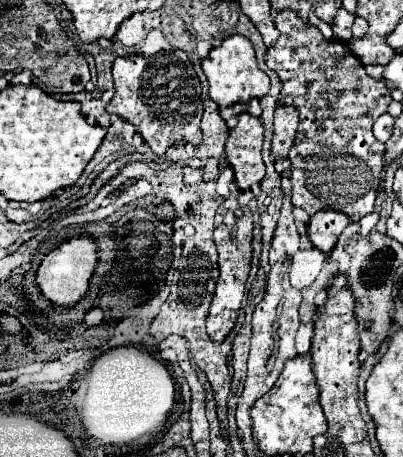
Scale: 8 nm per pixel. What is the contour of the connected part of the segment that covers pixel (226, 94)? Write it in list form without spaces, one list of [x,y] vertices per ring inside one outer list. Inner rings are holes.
[[[231,35],[219,47],[211,49],[209,55],[201,61],[201,67],[209,79],[209,97],[219,107],[229,107],[235,103],[249,103],[251,99],[261,99],[269,93],[269,77],[257,67],[255,51],[247,37]]]

